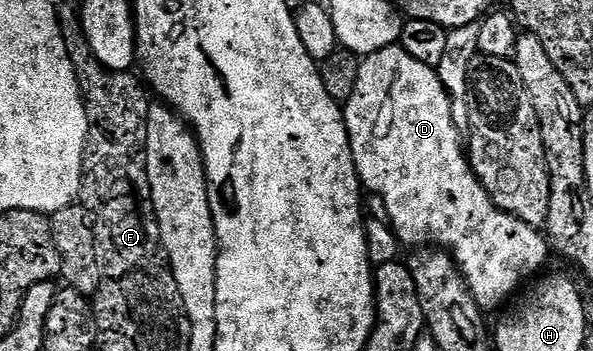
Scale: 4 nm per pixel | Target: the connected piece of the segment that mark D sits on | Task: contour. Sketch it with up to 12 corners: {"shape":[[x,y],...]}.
{"shape":[[364,55],[344,103],[402,247],[452,254],[482,311],[551,258],[494,204],[434,67]]}

